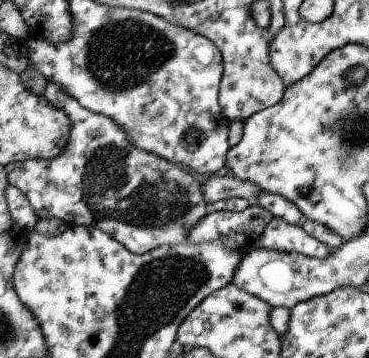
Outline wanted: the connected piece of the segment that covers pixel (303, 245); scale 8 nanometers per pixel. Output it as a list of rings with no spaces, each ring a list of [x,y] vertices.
[[[274,218],[257,245],[279,251],[293,251],[312,258],[329,258],[334,251],[297,224]]]

